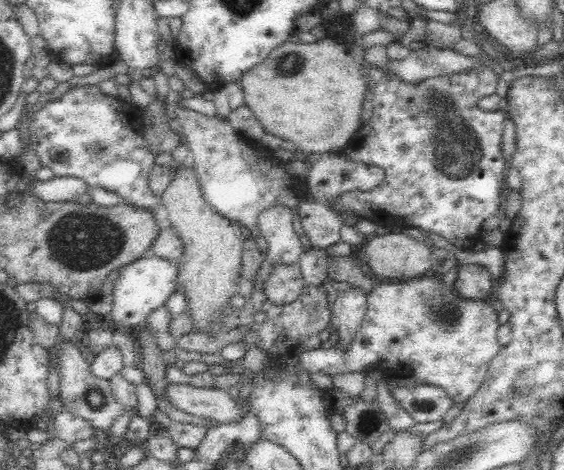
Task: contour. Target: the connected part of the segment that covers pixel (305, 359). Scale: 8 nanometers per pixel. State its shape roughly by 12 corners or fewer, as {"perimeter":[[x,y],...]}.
{"perimeter":[[430,273],[377,281],[346,352],[306,372],[411,369],[451,406],[502,348],[486,300]]}

